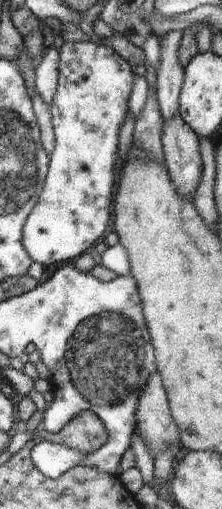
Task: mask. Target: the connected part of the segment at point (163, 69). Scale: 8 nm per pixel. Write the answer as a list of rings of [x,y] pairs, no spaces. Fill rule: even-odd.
[[[169,31],[160,38],[160,59],[157,68],[156,97],[164,120],[177,116],[180,92],[184,86],[184,66],[180,64],[179,50],[183,31]]]

